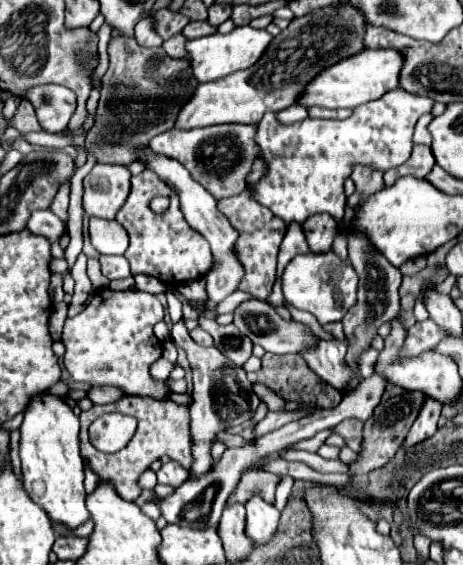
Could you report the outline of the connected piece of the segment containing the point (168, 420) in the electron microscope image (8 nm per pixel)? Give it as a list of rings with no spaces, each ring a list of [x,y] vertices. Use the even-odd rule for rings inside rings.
[[[122,396],[116,402],[104,404],[104,406],[92,406],[90,410],[80,414],[80,454],[88,462],[90,470],[98,476],[100,482],[112,482],[118,496],[124,500],[136,500],[140,496],[140,488],[136,484],[138,476],[162,456],[170,456],[176,460],[182,468],[190,468],[190,416],[188,408],[182,404],[176,404],[172,400],[154,400],[150,396]],[[106,412],[122,412],[130,414],[138,420],[138,430],[130,444],[116,454],[102,454],[98,452],[90,440],[88,440],[88,426]]]

